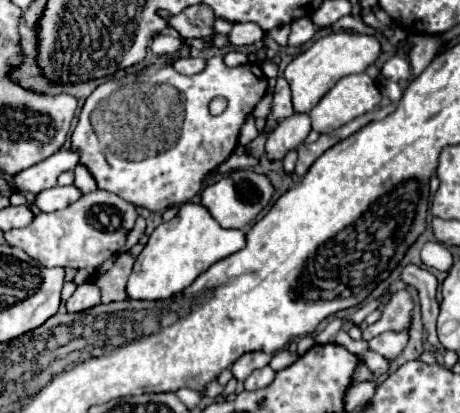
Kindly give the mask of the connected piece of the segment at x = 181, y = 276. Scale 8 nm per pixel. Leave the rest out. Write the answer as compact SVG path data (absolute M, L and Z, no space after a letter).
M185 202L177 216L159 224L149 236L147 246L137 256L133 272L127 282L129 298L137 300L165 300L171 294L185 290L201 272L217 260L241 250L245 246L245 232L221 228L211 212L199 202Z

